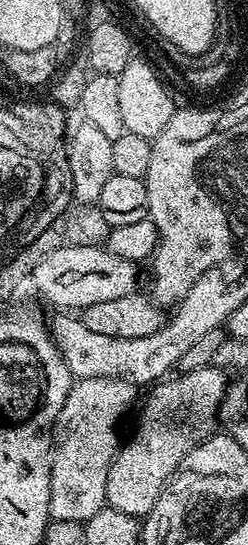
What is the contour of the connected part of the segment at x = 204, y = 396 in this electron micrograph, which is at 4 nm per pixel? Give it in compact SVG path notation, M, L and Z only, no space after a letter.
M209 364L174 377L167 377L151 389L155 390L147 396L138 414L138 427L130 443L114 455L106 489L109 509L141 519L156 504L156 496L160 496L164 484L174 475L180 460L215 433L214 425L220 422L220 407L228 389L227 371Z

